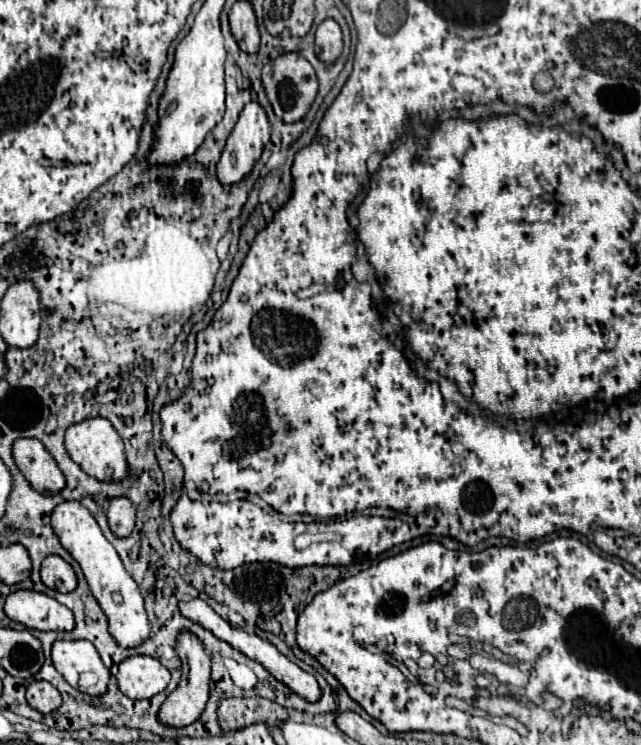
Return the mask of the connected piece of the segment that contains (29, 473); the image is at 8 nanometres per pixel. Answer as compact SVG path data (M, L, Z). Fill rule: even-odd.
M21 438L13 444L15 464L29 484L43 494L57 494L65 488L65 476L53 456L37 438Z

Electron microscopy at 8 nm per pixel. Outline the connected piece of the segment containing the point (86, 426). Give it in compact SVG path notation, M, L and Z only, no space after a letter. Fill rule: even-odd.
M103 416L95 418L85 418L77 424L71 424L65 432L65 448L71 456L73 462L81 466L81 470L101 482L111 482L111 480L123 480L129 476L129 466L125 460L125 450L123 450L123 440L113 428L109 420Z

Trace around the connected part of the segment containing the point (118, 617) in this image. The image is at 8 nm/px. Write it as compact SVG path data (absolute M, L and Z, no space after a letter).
M77 500L61 502L51 512L51 526L63 548L81 564L81 570L85 572L93 596L97 598L99 606L109 618L109 632L113 634L117 644L129 648L145 642L149 638L149 622L143 608L143 596L139 592L139 586L127 574L119 554L115 552L111 542L103 536L91 512Z

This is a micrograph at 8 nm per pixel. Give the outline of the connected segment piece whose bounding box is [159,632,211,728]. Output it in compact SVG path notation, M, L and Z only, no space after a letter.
M189 632L181 634L177 640L177 654L183 662L183 674L181 674L181 682L177 684L177 688L167 696L167 700L163 702L161 710L159 710L159 720L167 726L189 726L193 724L201 712L205 710L205 704L209 700L209 684L211 684L211 660L201 644L201 640Z

